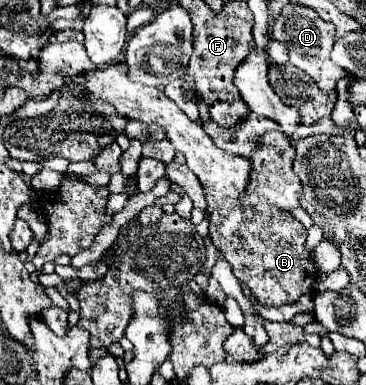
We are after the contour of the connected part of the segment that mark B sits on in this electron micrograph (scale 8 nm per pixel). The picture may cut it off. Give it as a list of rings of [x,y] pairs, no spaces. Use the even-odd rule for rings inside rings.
[[[111,64],[105,68],[97,68],[91,74],[77,74],[69,80],[71,82],[81,80],[81,84],[85,84],[85,88],[93,88],[93,96],[97,96],[99,100],[111,102],[121,116],[127,116],[127,118],[133,118],[133,120],[139,120],[145,124],[153,122],[153,124],[159,124],[161,128],[165,128],[165,138],[175,146],[177,152],[181,152],[187,158],[187,166],[201,180],[201,186],[205,190],[205,198],[207,198],[207,214],[211,216],[209,230],[211,230],[213,244],[219,248],[219,252],[233,266],[233,274],[239,278],[239,282],[251,290],[253,298],[261,306],[281,306],[287,302],[295,302],[301,294],[309,292],[307,290],[307,286],[311,286],[309,276],[317,276],[317,268],[313,264],[311,252],[305,248],[307,230],[289,212],[283,212],[276,206],[241,204],[239,196],[241,196],[241,192],[245,192],[245,184],[249,184],[249,162],[243,156],[237,156],[237,154],[231,154],[231,152],[217,148],[213,144],[213,140],[207,136],[207,132],[203,130],[203,126],[197,122],[191,122],[187,118],[187,114],[181,112],[179,106],[173,100],[169,100],[159,88],[131,82],[127,78],[127,64]]]

